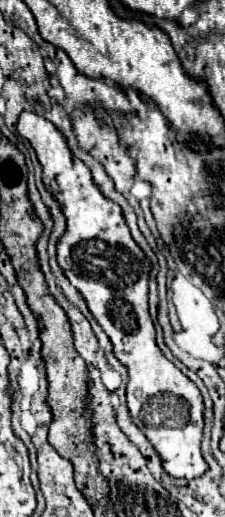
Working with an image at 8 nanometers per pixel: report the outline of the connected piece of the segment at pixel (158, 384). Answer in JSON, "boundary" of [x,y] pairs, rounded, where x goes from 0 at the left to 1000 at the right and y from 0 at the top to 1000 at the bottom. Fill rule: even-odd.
{"boundary":[[[98,215],[71,253],[151,284],[187,319],[187,350],[293,420],[293,447],[258,462],[249,505],[480,648],[516,694],[560,706],[560,783],[587,814],[676,857],[747,919],[889,923],[924,907],[889,876],[907,783],[880,749],[693,667],[693,640],[658,605],[658,497],[596,470],[533,400],[453,381],[400,327],[320,304],[284,265],[222,234],[142,215]]]}

